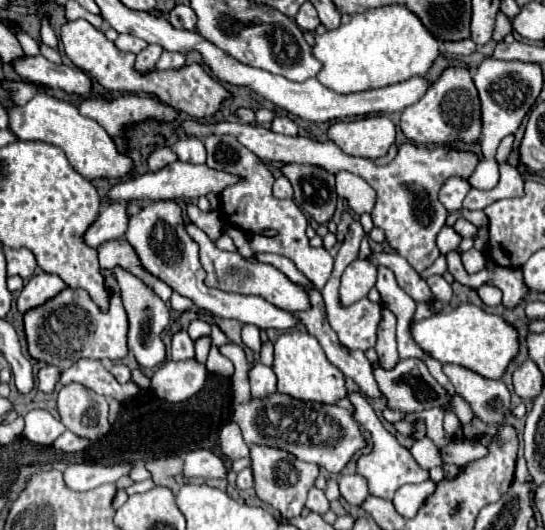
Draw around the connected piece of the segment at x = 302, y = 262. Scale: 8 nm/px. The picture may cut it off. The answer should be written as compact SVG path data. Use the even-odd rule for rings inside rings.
M207 136L205 148L207 148L209 168L239 176L239 184L233 184L231 188L225 188L219 194L219 200L221 200L219 212L221 216L225 216L221 220L249 234L249 246L253 252L275 252L275 254L283 254L291 258L297 264L297 268L321 290L331 276L333 256L323 248L315 250L309 246L309 238L305 234L309 226L307 216L301 212L301 208L293 200L277 200L271 194L271 186L275 178L267 170L267 166L253 152L243 148L243 144L239 144L239 140L235 140L233 136ZM265 230L275 230L277 234L263 236L261 232Z

